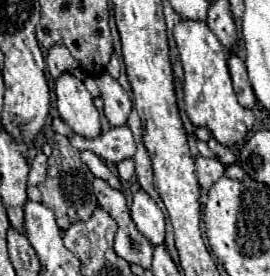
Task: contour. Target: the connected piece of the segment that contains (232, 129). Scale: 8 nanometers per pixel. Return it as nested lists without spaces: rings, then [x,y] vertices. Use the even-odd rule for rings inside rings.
[[[188,18],[180,20],[174,26],[174,40],[184,66],[184,102],[188,118],[194,126],[210,128],[212,136],[224,146],[234,146],[242,142],[252,130],[254,114],[252,110],[242,108],[236,100],[236,92],[232,88],[228,72],[228,52],[224,52],[220,40],[210,32],[206,22]]]

